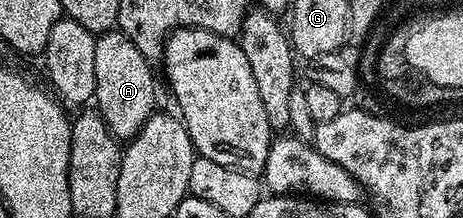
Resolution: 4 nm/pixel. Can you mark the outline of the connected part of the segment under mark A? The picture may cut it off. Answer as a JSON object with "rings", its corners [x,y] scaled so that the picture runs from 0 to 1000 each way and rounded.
{"rings":[[[233,147],[207,170],[205,280],[210,404],[201,468],[210,514],[227,550],[248,633],[281,642],[324,550],[337,500],[335,358],[326,344],[328,289],[320,284],[313,257],[305,257],[305,239],[296,239],[296,220],[270,161],[255,147]]]}

